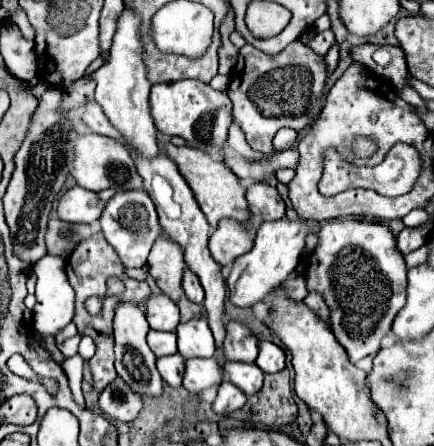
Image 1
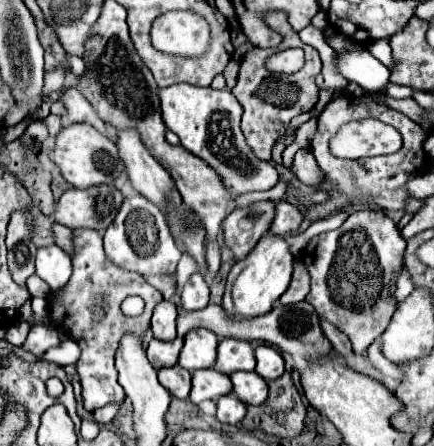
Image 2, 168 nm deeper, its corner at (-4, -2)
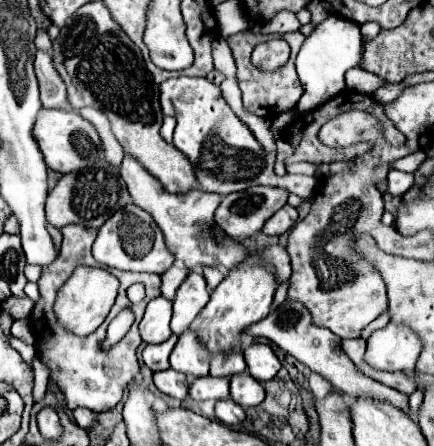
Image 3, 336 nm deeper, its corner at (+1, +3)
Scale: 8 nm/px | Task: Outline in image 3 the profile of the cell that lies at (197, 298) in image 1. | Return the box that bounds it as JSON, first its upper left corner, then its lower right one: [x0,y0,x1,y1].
[170,272,210,334]

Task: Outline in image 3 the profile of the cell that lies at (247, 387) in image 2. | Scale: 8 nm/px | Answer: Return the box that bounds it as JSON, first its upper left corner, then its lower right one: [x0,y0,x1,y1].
[230,372,264,408]

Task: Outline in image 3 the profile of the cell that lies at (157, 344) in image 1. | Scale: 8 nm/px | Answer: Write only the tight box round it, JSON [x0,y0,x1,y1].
[144,336,178,372]

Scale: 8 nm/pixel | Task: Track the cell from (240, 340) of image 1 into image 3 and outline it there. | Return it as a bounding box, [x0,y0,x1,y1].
[210,352,246,376]

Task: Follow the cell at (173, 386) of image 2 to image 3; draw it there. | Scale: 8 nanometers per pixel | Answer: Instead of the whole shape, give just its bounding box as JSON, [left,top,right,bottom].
[154,368,188,400]

